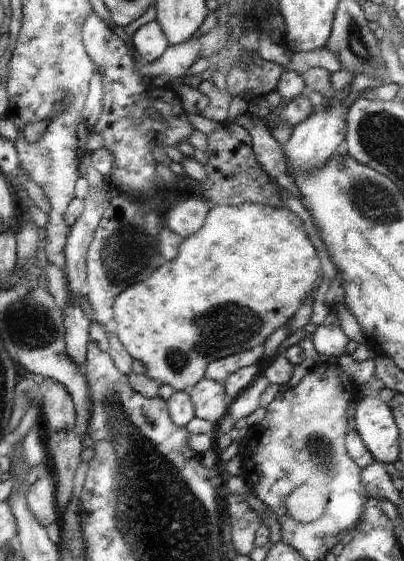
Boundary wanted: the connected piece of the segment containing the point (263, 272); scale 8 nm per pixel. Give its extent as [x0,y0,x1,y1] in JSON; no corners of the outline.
[111,203,323,391]

